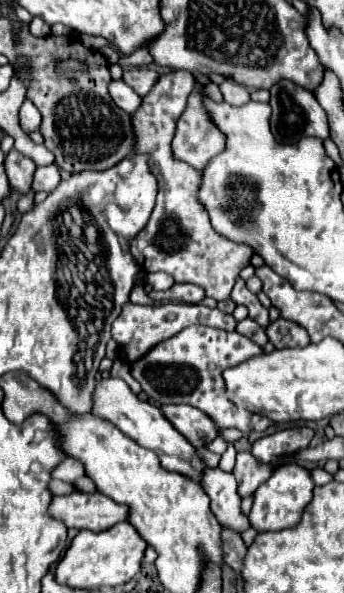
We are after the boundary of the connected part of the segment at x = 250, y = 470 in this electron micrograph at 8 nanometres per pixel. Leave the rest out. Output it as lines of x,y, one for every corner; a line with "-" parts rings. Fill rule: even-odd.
240,451
236,455
236,465
232,475
238,481
238,495
250,497
272,475
272,467
256,461
248,451

